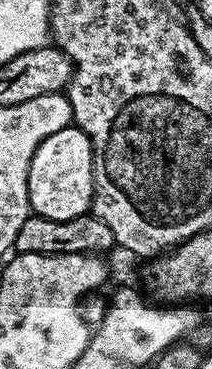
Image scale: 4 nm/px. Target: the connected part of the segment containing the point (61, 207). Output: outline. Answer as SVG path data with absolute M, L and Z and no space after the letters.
M68 126L49 134L33 162L29 166L29 202L36 216L68 220L85 216L91 212L91 199L95 193L95 155L91 149L91 139L80 128Z

